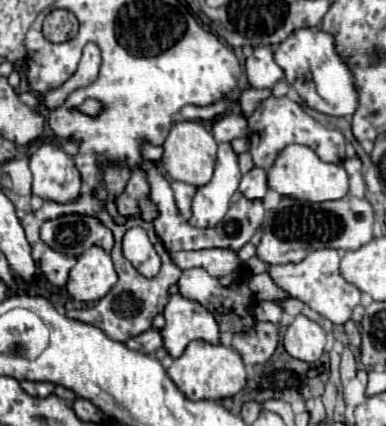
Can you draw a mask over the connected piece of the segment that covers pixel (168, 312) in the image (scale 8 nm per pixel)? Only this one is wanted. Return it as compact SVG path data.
M181 293L171 295L165 307L165 321L161 335L171 357L179 357L195 339L213 345L221 343L221 331L215 317L201 303L185 299Z

